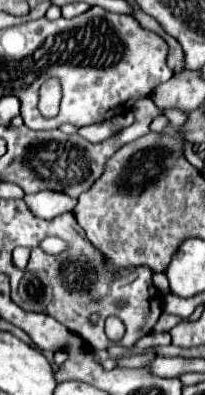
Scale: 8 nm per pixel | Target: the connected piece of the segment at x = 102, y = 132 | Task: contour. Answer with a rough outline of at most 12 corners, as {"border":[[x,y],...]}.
{"border":[[133,112],[79,128],[89,142],[103,142],[133,124]]}

